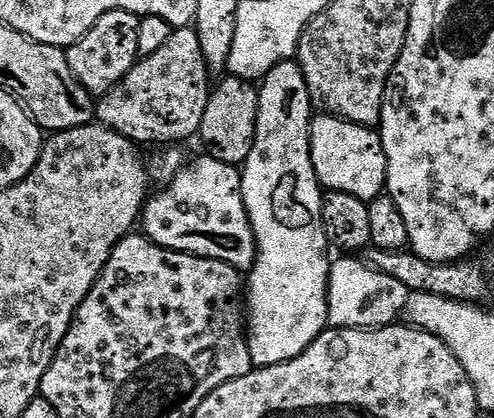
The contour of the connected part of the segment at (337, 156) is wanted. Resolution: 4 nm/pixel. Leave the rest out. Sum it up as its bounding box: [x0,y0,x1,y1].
[310,114,388,201]

